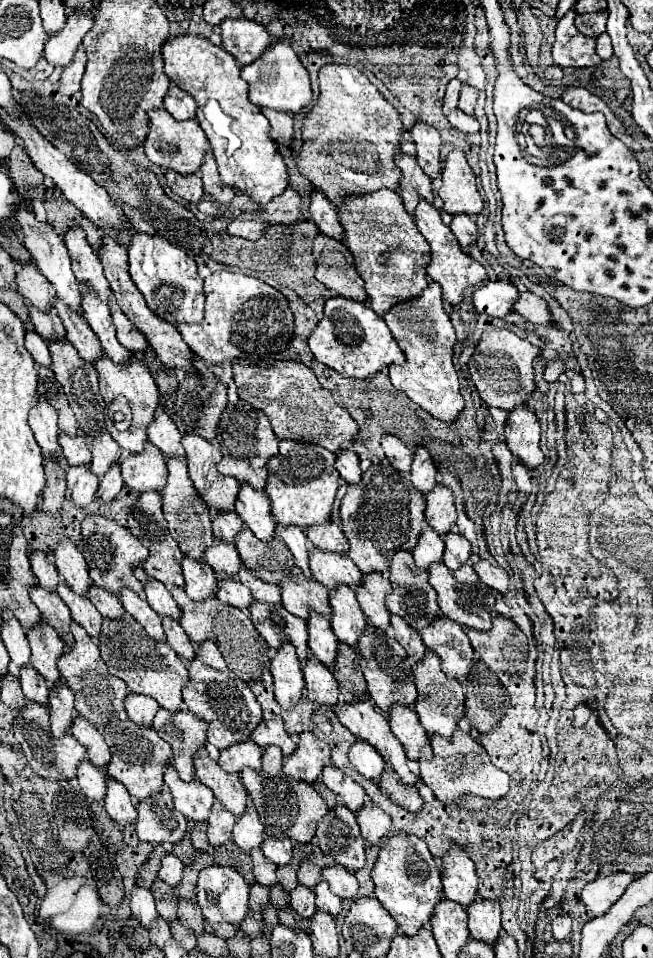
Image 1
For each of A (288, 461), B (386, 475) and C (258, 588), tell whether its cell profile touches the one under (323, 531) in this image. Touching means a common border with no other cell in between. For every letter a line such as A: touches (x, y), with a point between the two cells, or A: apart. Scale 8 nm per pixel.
A: touches (317, 524)
B: touches (345, 538)
C: apart

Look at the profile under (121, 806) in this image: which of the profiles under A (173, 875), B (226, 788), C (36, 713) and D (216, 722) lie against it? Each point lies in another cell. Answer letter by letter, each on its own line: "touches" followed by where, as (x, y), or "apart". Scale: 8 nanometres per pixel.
A: apart
B: apart
C: apart
D: apart

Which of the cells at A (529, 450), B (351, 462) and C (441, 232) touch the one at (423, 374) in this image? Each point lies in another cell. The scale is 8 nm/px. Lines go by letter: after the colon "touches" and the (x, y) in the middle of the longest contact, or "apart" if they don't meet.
A: apart
B: apart
C: touches (440, 289)

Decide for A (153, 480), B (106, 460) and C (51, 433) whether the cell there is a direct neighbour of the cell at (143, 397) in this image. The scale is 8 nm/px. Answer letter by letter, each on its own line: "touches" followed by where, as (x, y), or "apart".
A: touches (137, 453)
B: touches (114, 440)
C: apart

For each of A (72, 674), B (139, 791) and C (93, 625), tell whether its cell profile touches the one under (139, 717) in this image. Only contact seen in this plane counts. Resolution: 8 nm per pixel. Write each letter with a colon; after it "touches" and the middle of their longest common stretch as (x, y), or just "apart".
A: touches (123, 701)
B: touches (135, 722)
C: apart

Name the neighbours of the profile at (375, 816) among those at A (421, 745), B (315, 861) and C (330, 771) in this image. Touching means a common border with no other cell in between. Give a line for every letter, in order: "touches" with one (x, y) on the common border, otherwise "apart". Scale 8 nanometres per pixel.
A: apart
B: apart
C: touches (361, 806)

